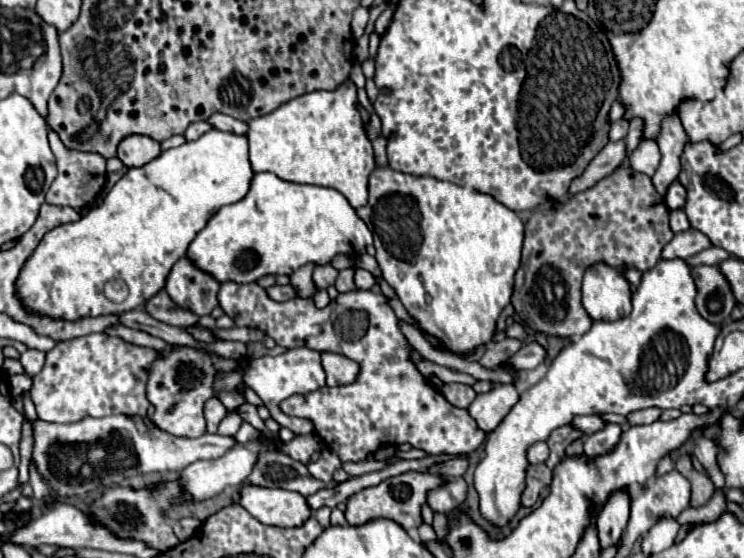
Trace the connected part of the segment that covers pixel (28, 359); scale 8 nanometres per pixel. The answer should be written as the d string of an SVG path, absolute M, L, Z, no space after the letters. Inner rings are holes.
M28 349L26 353L20 355L18 361L22 363L24 373L26 373L28 377L34 377L36 373L40 373L40 369L42 369L42 365L44 365L44 353L42 353L42 351L36 351L36 349Z

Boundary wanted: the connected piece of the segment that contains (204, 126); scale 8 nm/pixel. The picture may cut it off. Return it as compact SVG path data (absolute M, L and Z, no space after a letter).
M196 121L196 123L192 123L192 125L186 129L184 137L186 137L186 141L194 141L194 139L198 139L200 135L204 135L204 133L210 131L210 129L212 129L212 125L208 125L208 121Z

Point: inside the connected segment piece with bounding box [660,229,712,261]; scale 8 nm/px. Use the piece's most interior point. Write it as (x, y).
(690, 242)

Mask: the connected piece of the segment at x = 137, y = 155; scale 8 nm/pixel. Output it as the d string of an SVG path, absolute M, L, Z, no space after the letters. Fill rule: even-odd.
M128 135L128 137L124 137L124 141L120 141L116 157L126 167L142 167L144 163L152 161L160 153L162 151L160 151L158 141L154 141L146 135Z

